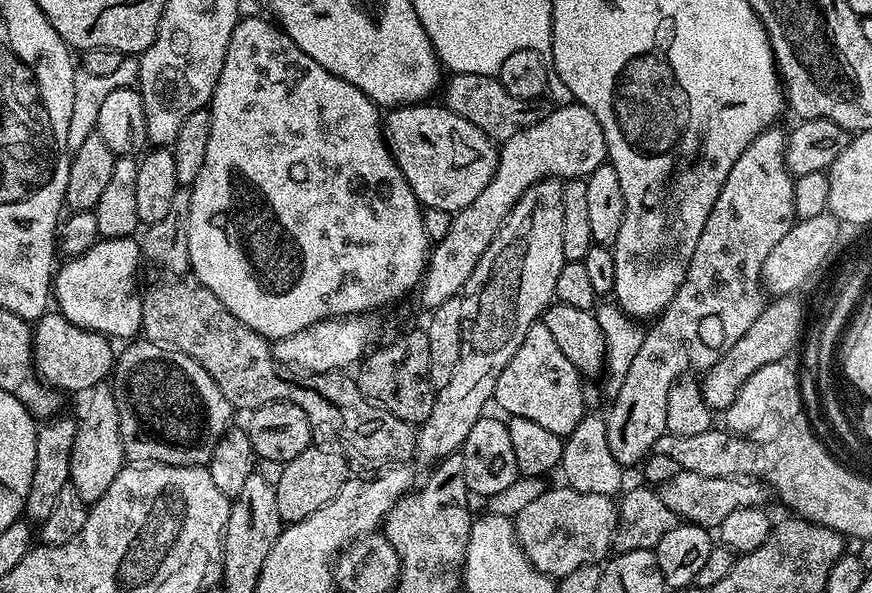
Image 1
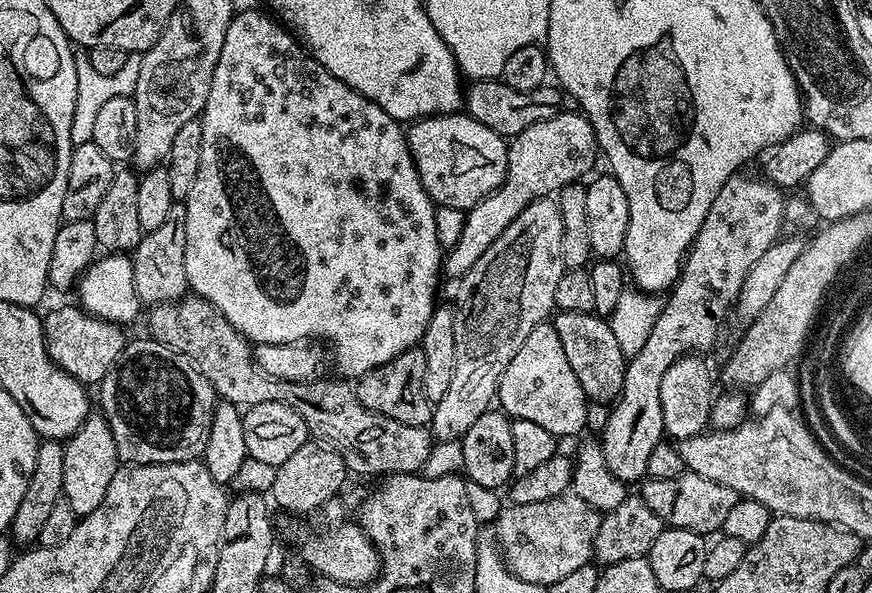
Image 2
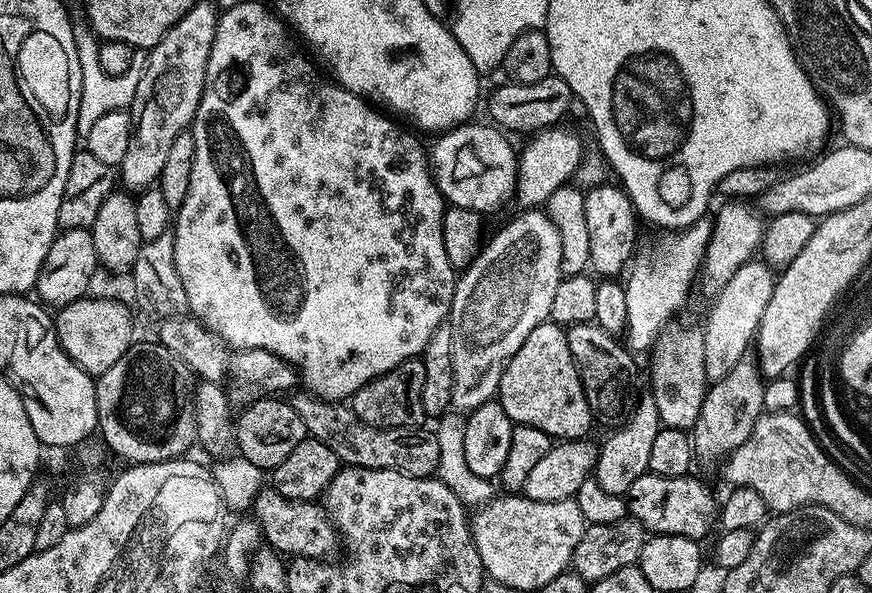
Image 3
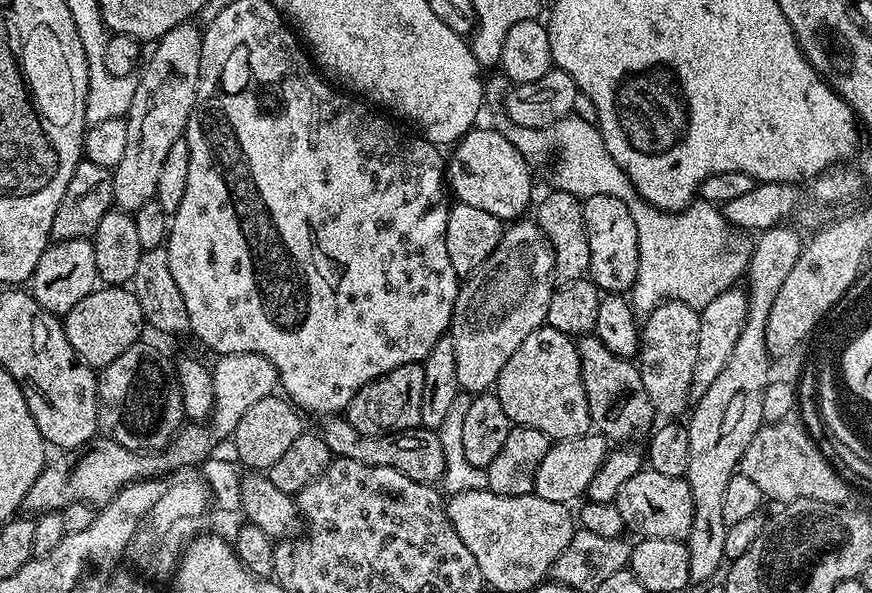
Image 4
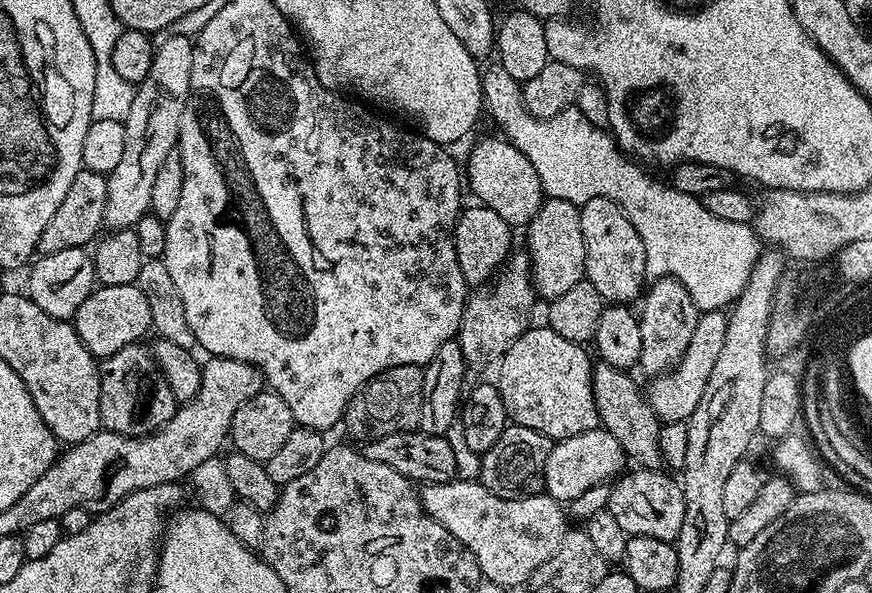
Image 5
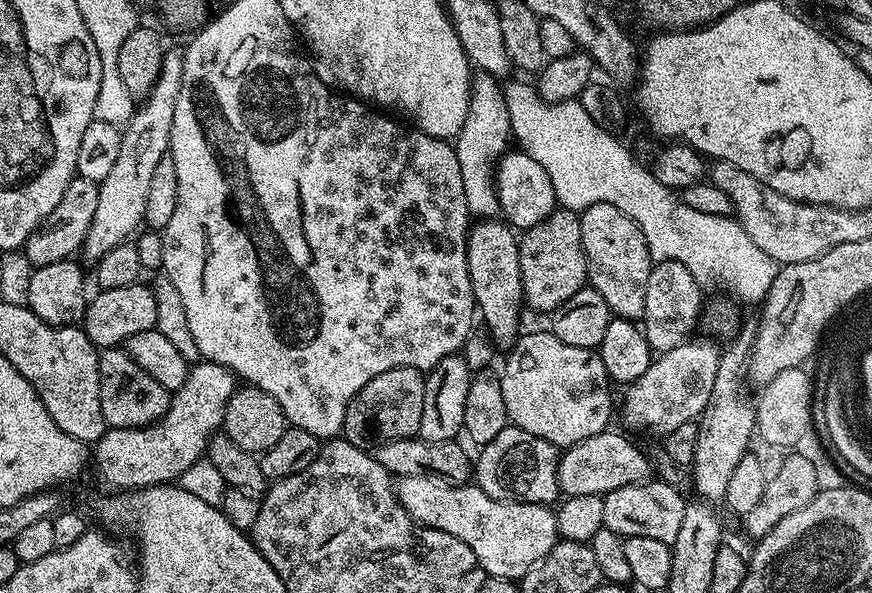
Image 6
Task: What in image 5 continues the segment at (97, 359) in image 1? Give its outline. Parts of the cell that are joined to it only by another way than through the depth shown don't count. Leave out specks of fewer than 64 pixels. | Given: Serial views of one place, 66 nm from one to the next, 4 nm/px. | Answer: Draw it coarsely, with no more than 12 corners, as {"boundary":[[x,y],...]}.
{"boundary":[[137,284],[93,288],[74,317],[97,358],[143,341],[151,326]]}

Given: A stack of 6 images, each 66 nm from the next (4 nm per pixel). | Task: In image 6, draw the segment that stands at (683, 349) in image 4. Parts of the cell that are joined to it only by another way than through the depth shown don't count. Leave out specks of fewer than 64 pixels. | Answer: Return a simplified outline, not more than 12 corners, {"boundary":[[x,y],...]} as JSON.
{"boundary":[[657,260],[642,327],[653,353],[693,335],[702,285],[682,262]]}

